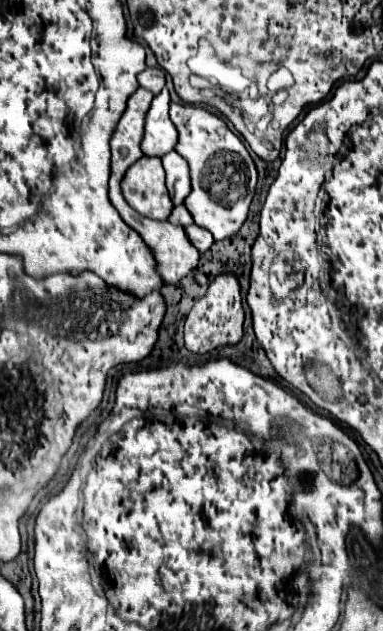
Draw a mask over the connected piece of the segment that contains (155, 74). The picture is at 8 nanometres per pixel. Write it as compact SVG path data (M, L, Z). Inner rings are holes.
M147 67L143 73L137 75L137 81L139 81L139 85L143 89L151 91L153 95L157 95L165 87L165 73L163 73L163 69L151 69L151 67Z

